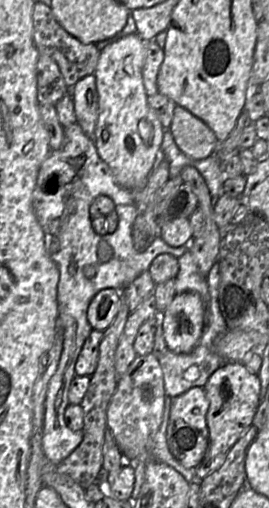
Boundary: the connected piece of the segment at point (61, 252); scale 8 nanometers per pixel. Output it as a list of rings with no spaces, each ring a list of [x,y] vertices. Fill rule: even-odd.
[[[77,123],[64,127],[65,144],[60,150],[50,150],[50,154],[42,163],[33,191],[32,203],[36,216],[44,231],[45,246],[50,258],[59,270],[59,282],[57,287],[57,303],[59,324],[63,330],[63,348],[57,369],[51,377],[46,393],[45,412],[43,421],[42,447],[45,457],[52,463],[59,464],[68,457],[82,442],[83,430],[70,430],[64,420],[64,414],[69,403],[68,393],[72,380],[76,376],[75,364],[85,340],[93,330],[87,320],[88,306],[93,297],[101,290],[112,288],[123,290],[129,283],[135,280],[142,272],[148,271],[152,261],[160,254],[168,253],[176,258],[183,255],[188,245],[171,247],[162,238],[156,238],[149,247],[138,252],[134,248],[132,228],[137,217],[137,208],[134,204],[134,192],[124,189],[115,181],[109,166],[99,157],[93,138],[88,137]],[[100,195],[108,196],[115,204],[118,215],[118,227],[114,233],[98,235],[91,226],[89,208],[94,199]],[[86,265],[94,265],[96,274],[92,278],[86,278],[83,269]]]

